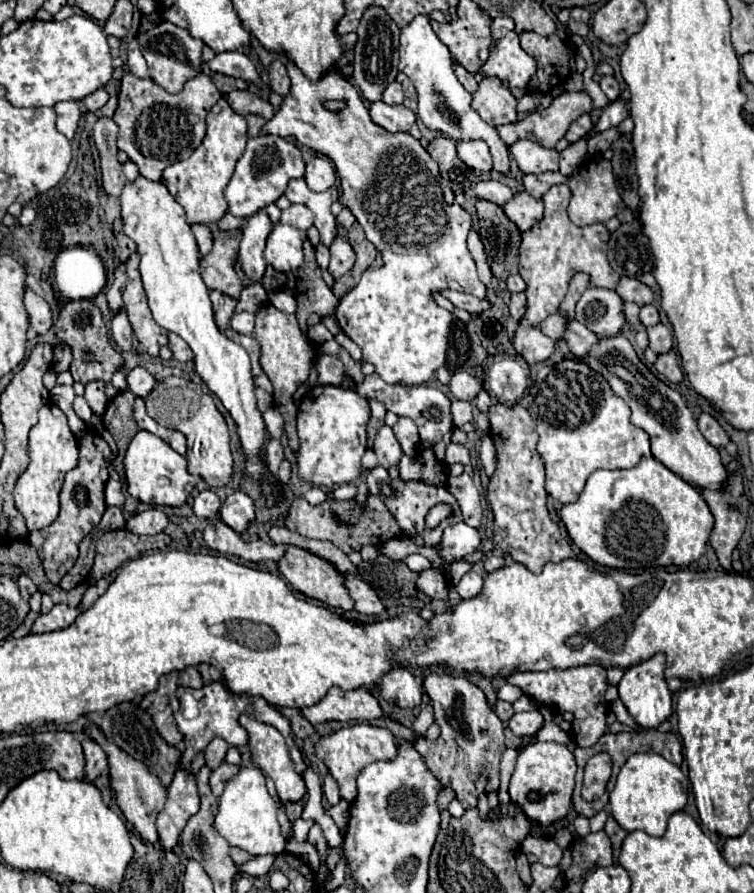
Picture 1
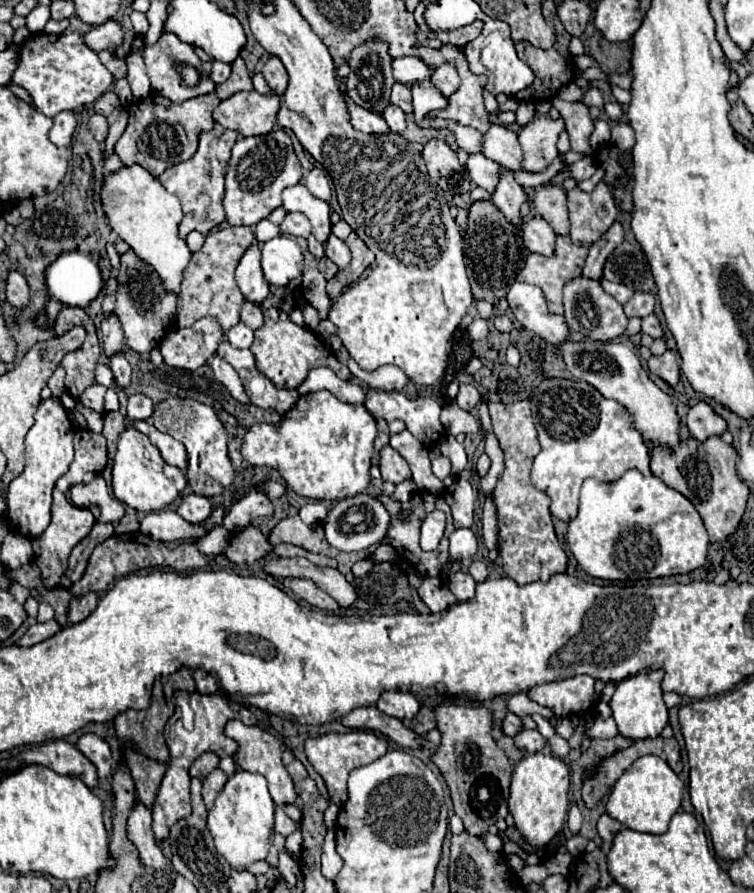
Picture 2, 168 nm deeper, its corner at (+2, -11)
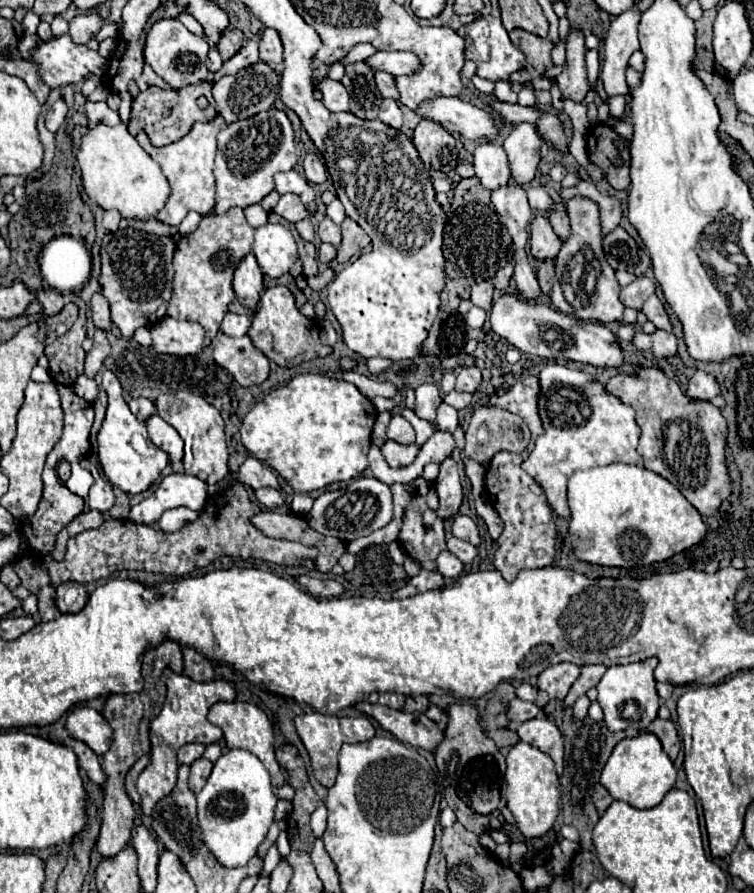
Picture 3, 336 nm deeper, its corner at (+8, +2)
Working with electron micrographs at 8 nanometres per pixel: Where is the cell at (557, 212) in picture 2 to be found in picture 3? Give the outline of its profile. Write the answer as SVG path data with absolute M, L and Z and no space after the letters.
M561 199L555 201L547 213L549 213L549 221L553 225L553 231L565 241L569 237L569 217L567 217L563 201Z

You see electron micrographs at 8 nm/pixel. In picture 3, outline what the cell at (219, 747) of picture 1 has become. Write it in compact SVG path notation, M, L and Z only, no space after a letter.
M189 743L189 745L183 745L177 753L177 761L179 765L191 765L193 761L201 759L203 757L203 751L205 751L205 745L203 743Z

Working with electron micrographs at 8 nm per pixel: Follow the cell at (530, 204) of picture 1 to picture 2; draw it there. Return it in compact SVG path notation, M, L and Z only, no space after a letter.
M533 216L531 220L525 220L521 230L523 230L523 242L529 252L541 256L553 256L555 232L541 216Z

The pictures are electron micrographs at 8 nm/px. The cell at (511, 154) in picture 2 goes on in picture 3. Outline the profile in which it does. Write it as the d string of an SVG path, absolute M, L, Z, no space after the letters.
M437 97L433 101L425 101L415 113L419 113L423 119L441 123L449 133L459 133L471 141L491 141L503 131L503 125L495 121L489 111L461 101L459 97Z

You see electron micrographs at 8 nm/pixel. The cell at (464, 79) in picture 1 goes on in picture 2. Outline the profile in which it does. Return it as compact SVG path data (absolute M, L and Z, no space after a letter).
M445 64L445 66L439 66L433 76L431 76L431 82L437 90L441 90L443 96L449 96L453 94L453 90L457 90L459 86L459 78L457 78L457 70L453 70L453 66Z

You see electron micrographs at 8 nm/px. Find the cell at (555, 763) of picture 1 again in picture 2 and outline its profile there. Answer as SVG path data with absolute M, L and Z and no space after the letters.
M535 752L523 758L515 770L511 780L511 798L509 812L515 820L517 830L525 836L525 840L539 848L545 846L553 836L557 836L569 812L569 768L561 758L551 756L549 752Z

